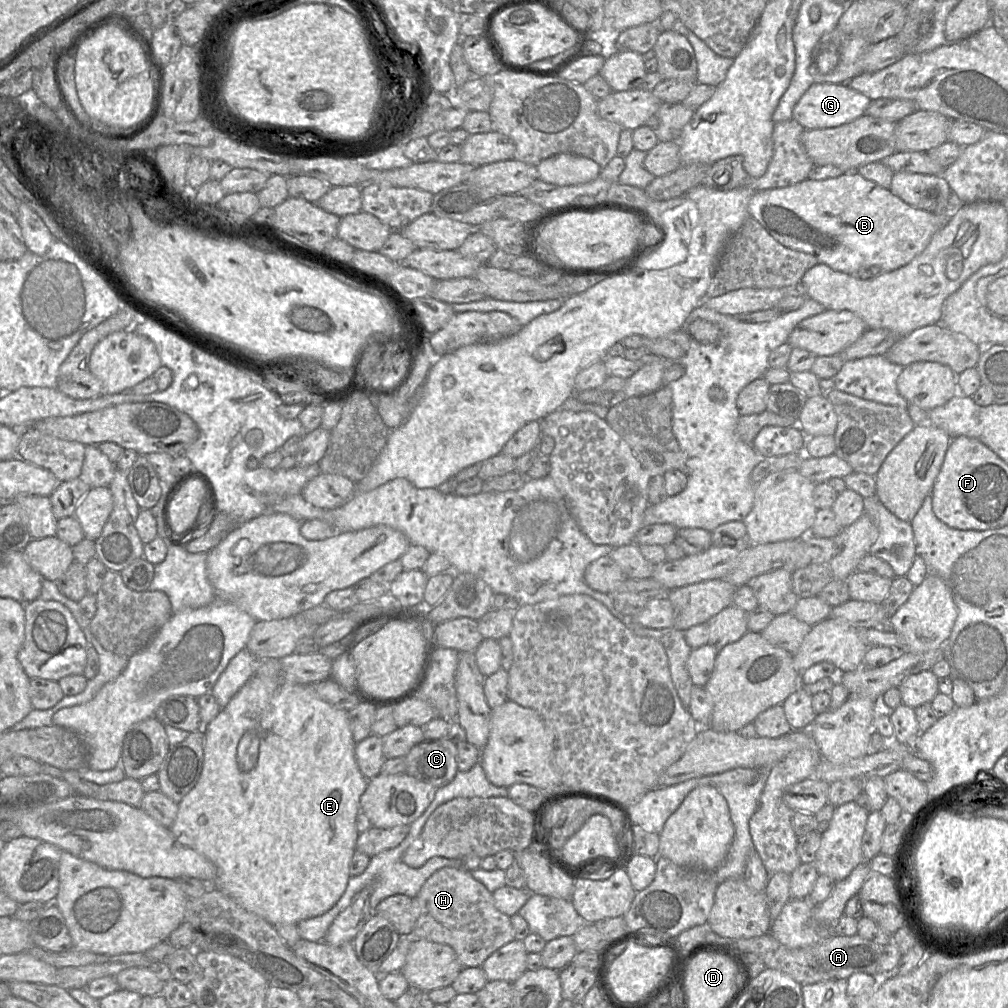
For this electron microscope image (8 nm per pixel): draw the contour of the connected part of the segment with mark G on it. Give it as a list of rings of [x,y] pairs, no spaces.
[[[813,83],[795,105],[792,119],[805,130],[834,128],[865,115],[870,102],[870,98],[850,88],[847,83]]]

